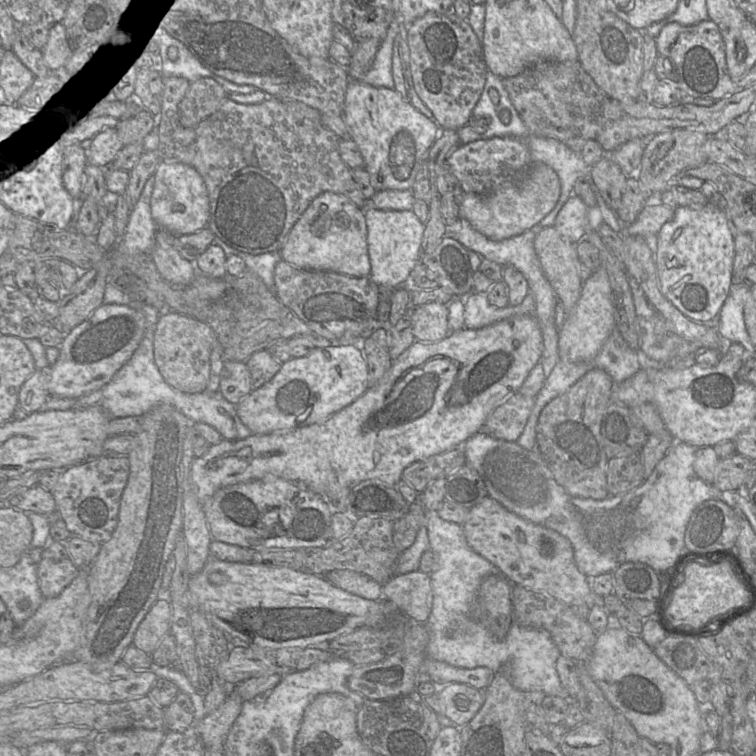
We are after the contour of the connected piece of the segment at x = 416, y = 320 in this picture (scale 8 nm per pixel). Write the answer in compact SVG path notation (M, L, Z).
M428 302L410 312L411 328L416 341L435 343L449 335L447 305Z

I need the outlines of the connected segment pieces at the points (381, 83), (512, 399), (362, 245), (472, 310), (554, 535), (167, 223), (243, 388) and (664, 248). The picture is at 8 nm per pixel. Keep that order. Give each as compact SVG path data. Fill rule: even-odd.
M400 12L395 13L384 40L380 43L371 68L359 81L375 87L392 89L394 81L392 76L393 42L402 28L408 29Z
M516 392L499 404L487 417L482 431L488 435L516 442L522 434L535 403L535 397Z
M319 194L291 228L279 253L282 261L299 269L331 271L350 277L369 276L371 264L364 210L343 195Z
M474 291L464 298L463 304L464 328L473 330L481 329L512 316L534 316L535 312L535 300L530 291L528 291L523 301L517 306L495 307L489 303L486 294Z
M488 496L469 509L462 527L469 546L494 564L513 585L543 592L567 605L587 604L590 610L594 606L591 605L590 579L577 568L571 542L558 532L516 515Z
M162 161L153 174L155 183L151 195L151 215L159 230L175 236L196 233L207 227L209 200L205 184L197 171L176 161Z
M225 361L221 372L219 393L237 405L252 392L251 375L245 362Z
M704 181L699 189L708 199L708 203L701 209L694 209L689 206L676 206L672 219L662 225L657 233L657 252L656 252L656 269L657 279L661 293L670 301L682 314L689 319L700 323L711 323L716 327L716 319L720 310L730 292L731 285L733 284L733 260L734 260L734 231L730 229L730 223L727 220L724 212L726 201L718 192L715 185L710 181Z

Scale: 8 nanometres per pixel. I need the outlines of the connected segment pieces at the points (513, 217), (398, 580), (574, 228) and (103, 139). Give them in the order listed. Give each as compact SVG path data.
M532 163L515 180L508 180L488 193L463 194L459 204L459 217L466 219L474 229L493 241L504 240L531 229L537 225L556 205L560 195L560 180L549 165Z
M420 570L394 575L382 584L383 598L419 623L426 623L432 610L430 574Z
M572 194L557 214L555 228L569 240L577 244L588 232L588 206Z
M114 128L103 130L82 145L86 150L88 163L99 168L109 167L124 146Z

